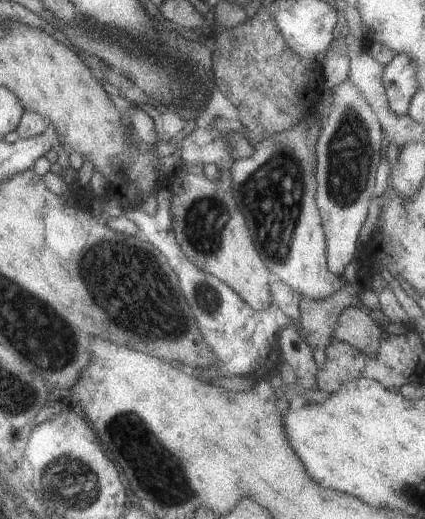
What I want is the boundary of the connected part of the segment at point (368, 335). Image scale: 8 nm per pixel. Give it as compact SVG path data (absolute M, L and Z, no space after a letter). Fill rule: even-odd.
M345 307L337 316L332 333L334 340L347 342L355 350L374 354L380 344L380 327L362 307Z

